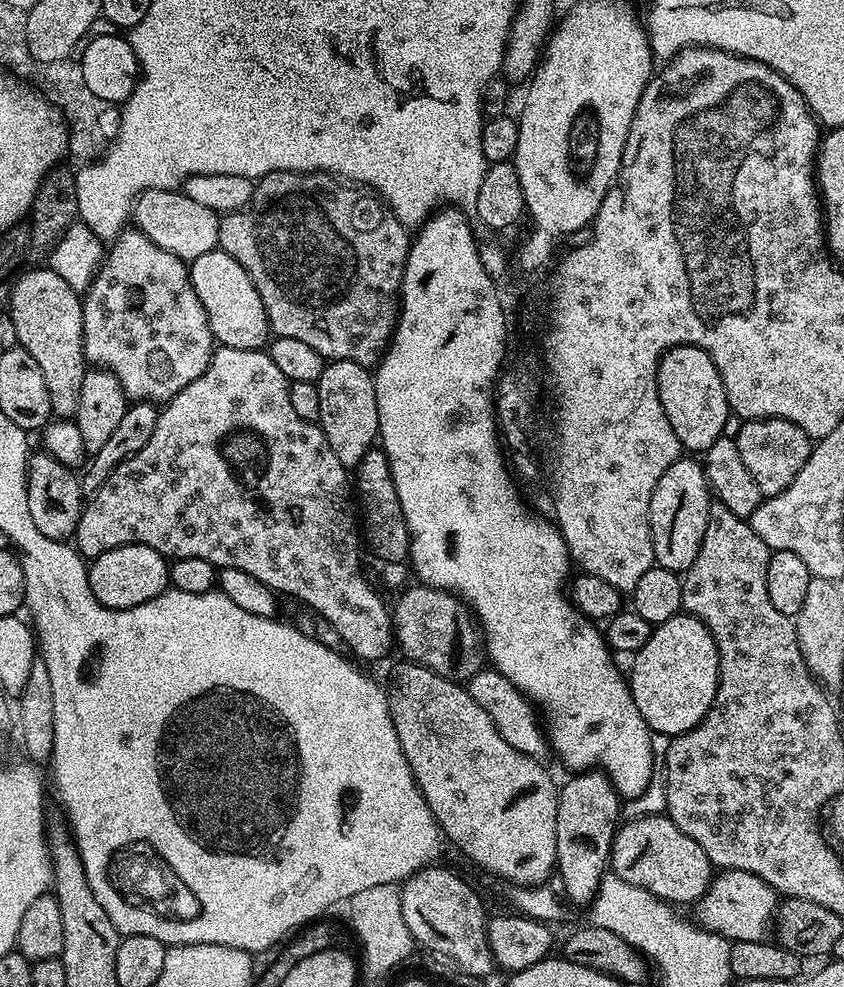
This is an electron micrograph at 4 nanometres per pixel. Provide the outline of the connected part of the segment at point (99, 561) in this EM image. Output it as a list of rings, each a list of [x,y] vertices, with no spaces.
[[[127,544],[106,550],[88,564],[88,581],[94,598],[107,608],[133,608],[158,598],[169,587],[169,561],[150,546]]]

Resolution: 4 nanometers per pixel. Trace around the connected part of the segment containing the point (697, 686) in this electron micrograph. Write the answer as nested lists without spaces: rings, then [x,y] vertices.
[[[677,614],[668,621],[663,621],[653,627],[650,638],[642,650],[631,657],[632,676],[627,677],[632,697],[638,706],[642,718],[648,723],[653,733],[674,737],[689,732],[704,721],[704,716],[711,710],[712,703],[720,681],[720,651],[710,634],[710,630],[696,616]]]

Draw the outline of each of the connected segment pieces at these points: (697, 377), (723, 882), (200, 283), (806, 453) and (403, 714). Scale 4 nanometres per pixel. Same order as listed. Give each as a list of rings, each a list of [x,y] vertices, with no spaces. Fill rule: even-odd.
[[[679,344],[678,347],[665,352],[660,364],[656,367],[656,389],[660,399],[660,409],[664,412],[664,419],[671,435],[679,440],[689,453],[703,453],[715,440],[725,435],[730,417],[728,407],[728,395],[722,386],[722,378],[716,369],[716,363],[702,351],[701,348],[695,348],[689,344]]]
[[[729,868],[713,875],[707,892],[698,901],[695,919],[707,932],[717,932],[729,942],[754,942],[769,935],[778,907],[778,894],[762,878]]]
[[[219,250],[202,254],[197,260],[191,261],[190,271],[192,285],[206,310],[206,318],[217,345],[260,350],[269,343],[270,329],[262,298],[258,290],[254,290],[250,274],[246,274],[246,270],[242,270],[242,266],[238,266],[230,254]]]
[[[744,420],[741,428],[734,432],[738,454],[746,462],[746,470],[758,482],[761,497],[777,496],[798,478],[798,470],[806,466],[814,447],[813,441],[801,428],[789,420]]]
[[[411,662],[401,663],[401,668],[392,676],[392,688],[387,689],[388,693],[388,712],[394,722],[394,730],[398,734],[398,742],[404,751],[406,762],[412,771],[412,777],[416,779],[416,786],[420,793],[424,795],[424,801],[430,806],[434,814],[440,831],[445,837],[448,836],[477,864],[480,868],[485,868],[492,876],[501,876],[504,880],[509,880],[512,886],[540,886],[545,883],[548,875],[553,875],[556,868],[556,819],[558,818],[558,784],[552,781],[552,776],[540,765],[539,759],[522,754],[502,738],[502,734],[494,726],[490,714],[474,702],[474,698],[468,693],[467,687],[463,683],[455,684],[455,679],[439,676],[429,668],[423,668],[420,664]]]

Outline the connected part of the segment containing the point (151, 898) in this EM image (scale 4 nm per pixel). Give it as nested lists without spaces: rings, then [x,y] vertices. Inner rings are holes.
[[[144,836],[144,840],[124,840],[124,844],[116,844],[116,848],[108,852],[108,860],[104,860],[104,880],[108,880],[112,892],[146,892],[146,908],[152,906],[152,920],[192,924],[192,920],[204,916],[204,900],[196,896],[196,888],[192,888],[184,876],[172,876],[172,870],[160,870],[158,876],[158,858],[152,854],[152,840],[148,840],[148,836]]]

